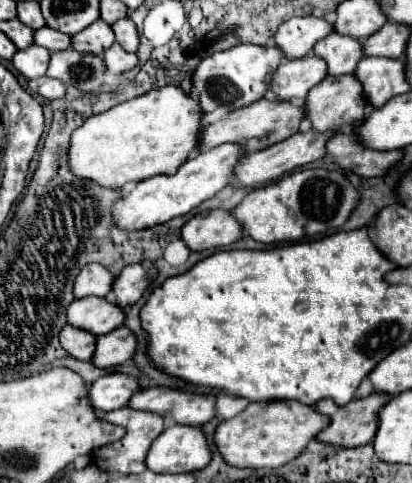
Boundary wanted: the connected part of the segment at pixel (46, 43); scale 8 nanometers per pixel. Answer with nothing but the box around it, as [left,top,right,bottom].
[34,27,70,51]

